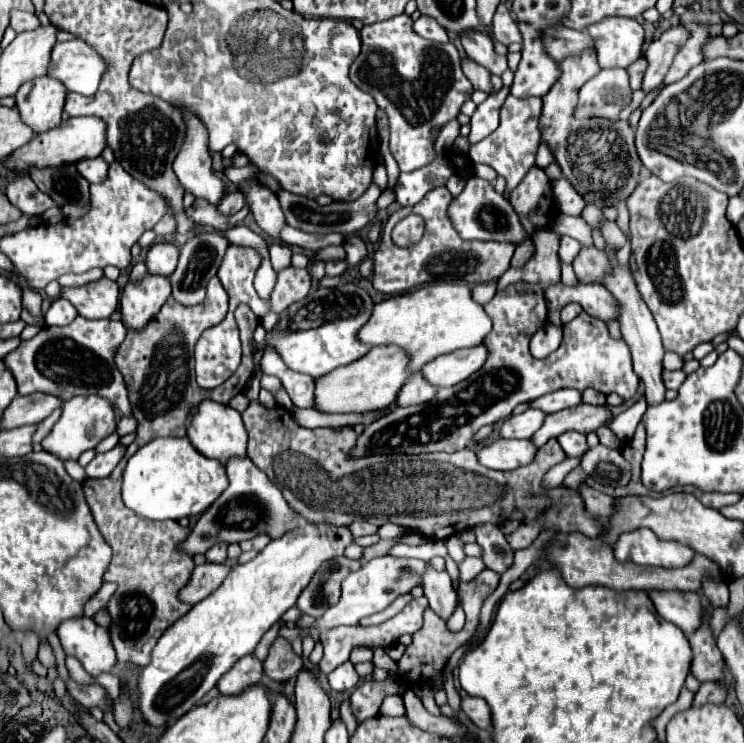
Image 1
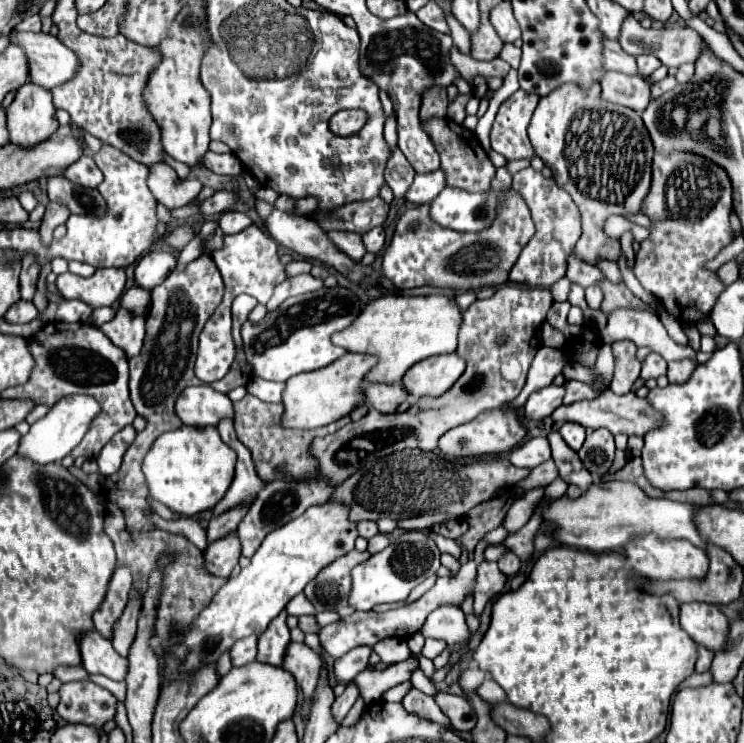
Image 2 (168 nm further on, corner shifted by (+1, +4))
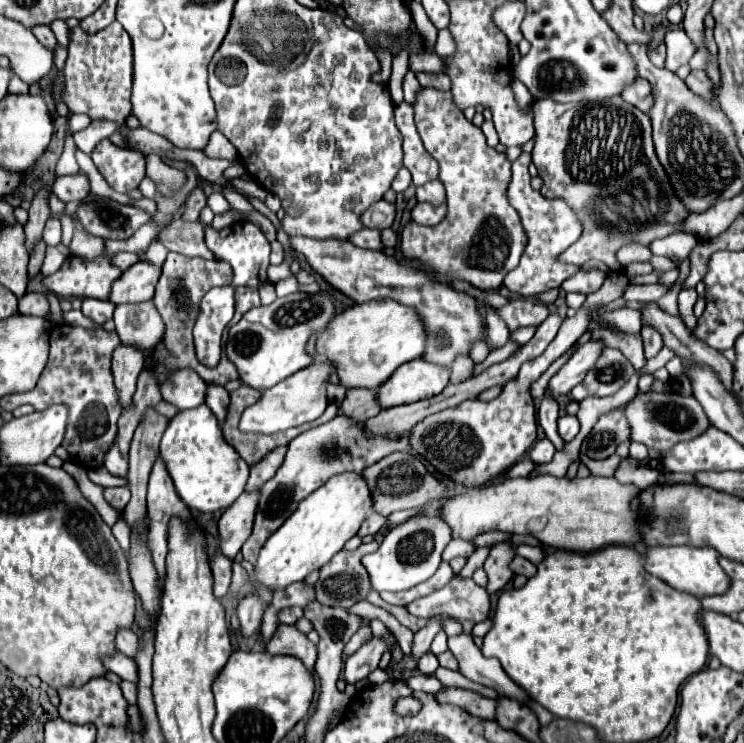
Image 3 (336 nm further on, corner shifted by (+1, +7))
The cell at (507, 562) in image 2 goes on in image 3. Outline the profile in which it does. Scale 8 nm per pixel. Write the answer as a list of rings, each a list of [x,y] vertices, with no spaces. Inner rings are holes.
[[[517,556],[517,558],[513,558],[511,560],[511,570],[513,570],[513,574],[523,574],[523,576],[533,576],[535,572],[537,572],[537,566],[535,564],[531,564],[529,560],[525,560],[525,558],[521,558],[521,556]]]

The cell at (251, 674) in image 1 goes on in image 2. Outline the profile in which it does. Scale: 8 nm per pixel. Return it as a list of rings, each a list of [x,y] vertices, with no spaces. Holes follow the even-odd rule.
[[[257,635],[239,639],[239,643],[235,643],[235,647],[231,647],[231,659],[233,659],[233,665],[237,665],[237,667],[255,661],[255,655],[257,655]]]

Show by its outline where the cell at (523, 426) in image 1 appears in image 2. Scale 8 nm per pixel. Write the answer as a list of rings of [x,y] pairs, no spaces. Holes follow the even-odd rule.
[[[549,385],[535,391],[525,403],[525,417],[529,419],[543,419],[551,415],[563,403],[563,385]]]

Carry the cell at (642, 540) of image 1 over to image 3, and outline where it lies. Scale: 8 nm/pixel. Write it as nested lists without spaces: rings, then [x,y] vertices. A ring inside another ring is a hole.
[[[647,546],[645,552],[645,570],[651,572],[653,576],[661,578],[669,586],[677,590],[685,590],[693,596],[713,596],[713,594],[723,594],[727,590],[727,574],[717,562],[717,552],[709,546],[703,548],[693,548],[693,546]]]

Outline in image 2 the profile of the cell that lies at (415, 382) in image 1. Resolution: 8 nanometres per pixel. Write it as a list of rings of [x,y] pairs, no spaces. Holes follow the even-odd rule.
[[[367,383],[363,391],[367,391],[367,407],[377,409],[381,413],[393,413],[403,401],[409,399],[401,383],[393,383],[393,385]]]

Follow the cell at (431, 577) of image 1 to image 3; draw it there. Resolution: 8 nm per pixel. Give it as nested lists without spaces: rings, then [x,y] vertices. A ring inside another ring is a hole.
[[[461,632],[457,636],[449,636],[449,650],[457,658],[461,674],[465,678],[479,682],[483,686],[495,688],[499,694],[517,698],[519,702],[527,700],[527,694],[517,684],[513,684],[513,680],[503,672],[499,660],[485,658],[481,654],[481,650],[475,646],[471,634]]]

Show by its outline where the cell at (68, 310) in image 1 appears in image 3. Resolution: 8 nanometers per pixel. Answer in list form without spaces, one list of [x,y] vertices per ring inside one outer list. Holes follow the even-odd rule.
[[[83,298],[81,312],[97,324],[105,324],[107,320],[113,318],[113,308],[115,308],[115,304],[111,300],[103,302],[103,300],[95,300],[95,298]]]

